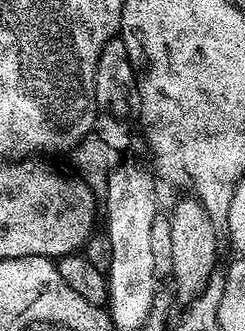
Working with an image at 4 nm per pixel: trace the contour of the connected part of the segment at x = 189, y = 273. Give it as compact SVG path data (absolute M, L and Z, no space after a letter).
M190 198L180 201L172 214L169 214L166 233L170 238L170 264L177 288L174 296L177 303L182 306L187 306L200 295L209 276L216 270L218 258L217 225L199 199Z

